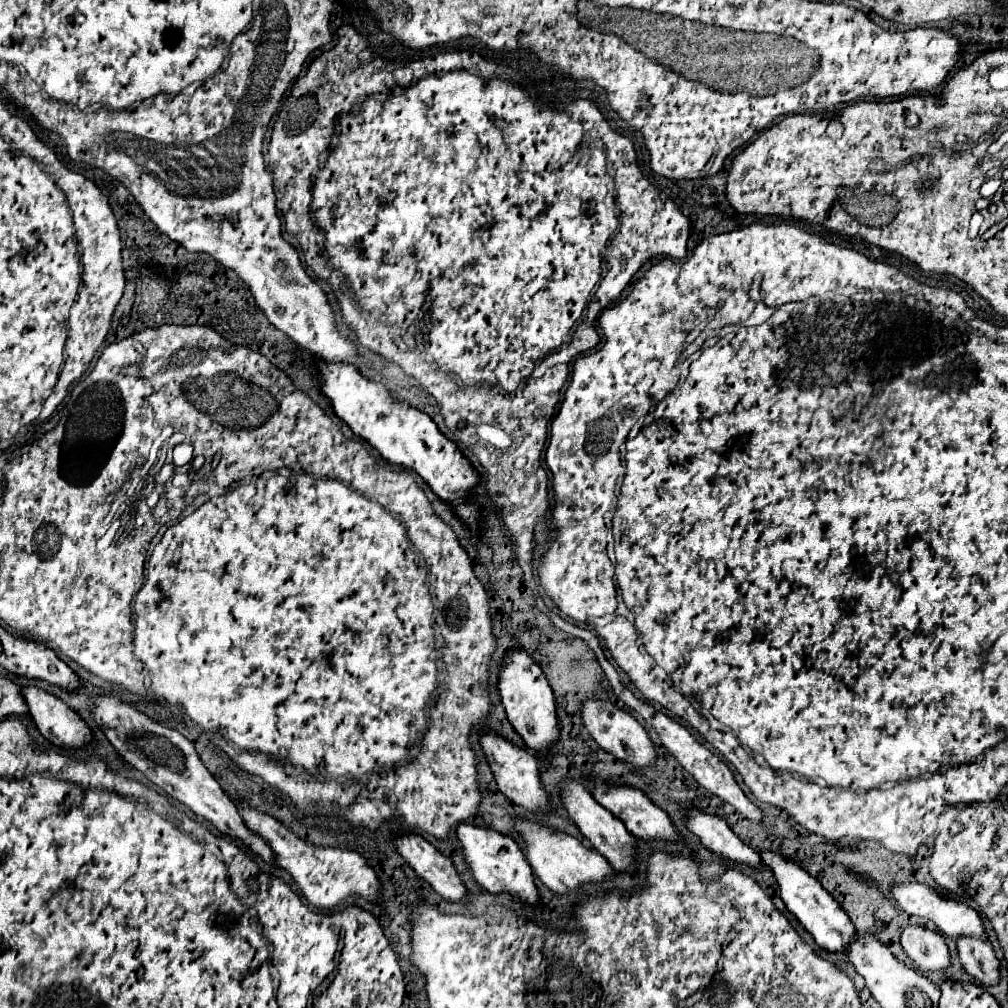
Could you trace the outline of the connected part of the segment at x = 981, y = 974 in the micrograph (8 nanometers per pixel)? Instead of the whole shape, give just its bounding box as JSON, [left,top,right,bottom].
[959,938,999,986]

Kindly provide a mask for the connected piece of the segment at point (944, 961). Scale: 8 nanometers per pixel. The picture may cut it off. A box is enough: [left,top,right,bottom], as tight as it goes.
[901,926,951,972]

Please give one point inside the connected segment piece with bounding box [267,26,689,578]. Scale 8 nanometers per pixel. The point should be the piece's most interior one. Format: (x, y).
(475, 218)

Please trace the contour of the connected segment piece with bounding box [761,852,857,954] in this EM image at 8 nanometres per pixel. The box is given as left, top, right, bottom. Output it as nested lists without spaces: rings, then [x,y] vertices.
[[[761,852],[761,860],[765,866],[769,866],[779,882],[779,890],[781,890],[781,898],[787,906],[787,910],[801,922],[801,926],[815,938],[815,942],[829,950],[829,952],[845,952],[845,946],[849,946],[849,942],[853,942],[853,938],[857,938],[857,928],[853,926],[853,922],[849,920],[849,916],[845,914],[845,910],[839,906],[839,902],[813,878],[809,876],[803,868],[799,868],[793,862],[783,860],[779,854],[775,852]]]

